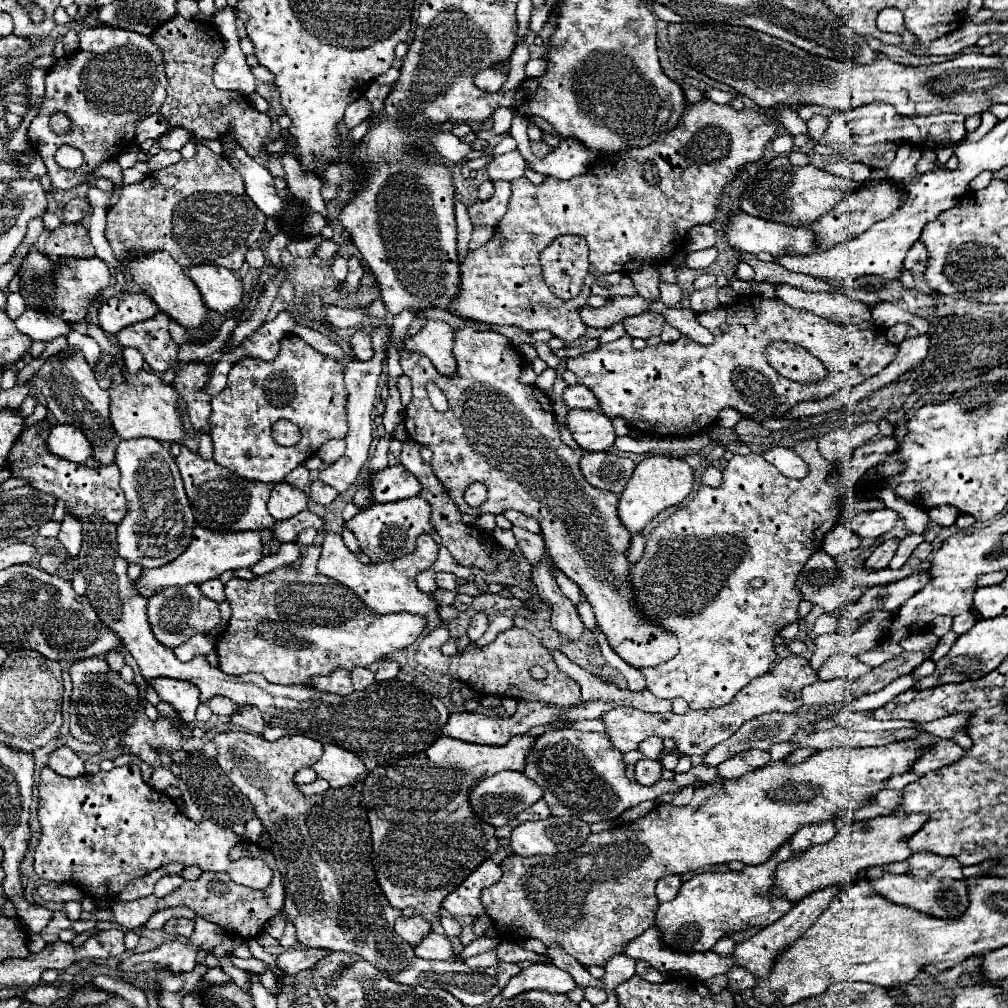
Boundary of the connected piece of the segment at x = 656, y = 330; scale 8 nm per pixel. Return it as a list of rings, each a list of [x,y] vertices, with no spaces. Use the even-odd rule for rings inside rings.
[[[646,311],[634,317],[626,317],[624,319],[624,329],[630,337],[640,337],[640,339],[648,339],[652,335],[662,335],[662,327],[664,327],[666,319],[660,313],[654,311]]]

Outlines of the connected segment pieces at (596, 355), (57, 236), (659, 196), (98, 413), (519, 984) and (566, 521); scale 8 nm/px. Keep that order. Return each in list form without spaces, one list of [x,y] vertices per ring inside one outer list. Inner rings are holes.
[[[742,295],[730,307],[704,311],[698,315],[698,321],[700,325],[708,327],[708,331],[712,331],[714,335],[712,345],[698,345],[690,337],[682,335],[674,343],[658,343],[654,347],[644,347],[642,351],[634,351],[630,345],[630,337],[624,335],[618,341],[598,347],[596,351],[582,353],[574,359],[566,359],[566,367],[574,371],[580,385],[588,387],[600,399],[602,415],[610,419],[624,417],[630,423],[630,427],[640,429],[640,431],[642,429],[652,431],[658,435],[696,435],[696,433],[706,431],[710,425],[714,425],[718,419],[718,413],[724,407],[732,407],[748,417],[752,415],[782,417],[802,401],[820,401],[840,389],[848,389],[848,387],[864,383],[868,377],[878,375],[884,367],[888,367],[898,353],[898,345],[886,339],[884,329],[880,325],[872,323],[872,325],[866,325],[864,329],[856,325],[840,325],[828,319],[822,319],[810,311],[792,309],[780,299],[762,299],[758,295]],[[728,309],[736,311],[736,315],[730,315]],[[722,323],[728,323],[730,331],[726,333],[720,331]],[[774,341],[802,345],[806,351],[810,351],[822,361],[822,365],[828,369],[828,377],[818,383],[796,383],[796,381],[782,377],[764,359],[764,347],[768,347]]]
[[[74,223],[60,225],[58,229],[50,231],[46,239],[46,255],[52,261],[60,261],[64,257],[94,257],[88,229],[82,223]]]
[[[704,99],[702,103],[696,103],[696,105],[688,105],[678,127],[664,133],[656,143],[648,145],[648,147],[636,147],[636,149],[626,149],[626,151],[618,151],[618,153],[608,153],[608,155],[600,155],[594,163],[594,167],[584,173],[584,175],[578,175],[578,177],[572,177],[568,181],[562,181],[562,179],[554,179],[554,177],[548,177],[540,187],[534,187],[526,177],[520,177],[516,181],[512,181],[512,195],[510,195],[510,201],[508,201],[508,211],[506,215],[502,217],[500,225],[496,227],[496,233],[494,237],[484,243],[482,247],[478,247],[476,251],[470,251],[466,261],[460,265],[460,291],[456,293],[456,297],[452,299],[450,303],[450,311],[460,315],[460,317],[466,317],[466,319],[474,319],[474,321],[484,321],[484,323],[490,323],[490,325],[516,325],[524,331],[538,331],[538,329],[548,329],[552,331],[556,337],[564,339],[568,345],[576,343],[578,339],[582,339],[586,335],[586,325],[582,323],[580,315],[578,315],[578,309],[586,305],[586,299],[590,297],[590,285],[592,281],[598,277],[598,275],[604,275],[604,273],[610,273],[610,271],[632,271],[634,267],[648,267],[648,265],[660,265],[660,263],[666,263],[674,257],[674,253],[678,253],[678,249],[684,249],[684,243],[686,243],[686,235],[688,231],[694,227],[694,225],[702,225],[702,223],[710,223],[714,217],[716,217],[716,211],[718,211],[718,197],[722,193],[722,187],[726,183],[730,183],[734,179],[734,175],[738,173],[740,167],[744,167],[746,163],[752,163],[752,161],[758,161],[762,155],[764,155],[764,149],[766,149],[766,143],[776,135],[776,131],[780,129],[780,121],[776,121],[776,113],[780,111],[780,107],[770,107],[770,109],[762,109],[762,111],[754,111],[754,109],[742,109],[742,111],[736,111],[732,109],[730,105],[716,105],[712,103],[710,99]],[[558,235],[582,235],[588,243],[588,249],[590,249],[590,273],[588,277],[584,279],[584,289],[580,289],[580,295],[574,297],[572,301],[562,301],[558,297],[554,297],[554,293],[548,289],[548,285],[544,283],[544,277],[540,273],[540,253],[558,237]]]
[[[76,353],[76,355],[68,357],[68,359],[60,359],[60,357],[52,355],[40,367],[38,375],[34,377],[34,385],[46,397],[48,409],[54,413],[58,423],[76,425],[88,437],[88,441],[90,441],[90,445],[94,449],[92,459],[96,461],[96,465],[114,463],[114,455],[116,455],[116,447],[120,443],[120,435],[114,433],[112,421],[108,417],[110,415],[108,413],[110,397],[108,397],[108,391],[100,389],[92,369],[88,367],[88,363],[84,361],[84,357],[80,353]]]
[[[530,965],[522,969],[512,981],[508,981],[506,989],[502,991],[504,999],[512,999],[514,995],[528,991],[528,989],[550,989],[554,993],[568,993],[576,987],[576,983],[568,977],[566,971],[558,969],[556,965]]]
[[[462,327],[456,333],[454,341],[454,355],[458,359],[458,375],[456,377],[442,377],[432,361],[426,355],[420,353],[408,353],[400,351],[400,365],[404,375],[412,379],[414,395],[410,405],[406,407],[404,425],[410,435],[420,445],[426,445],[434,451],[432,457],[432,469],[436,477],[442,481],[442,485],[448,489],[450,497],[456,501],[462,513],[470,515],[482,515],[482,513],[504,513],[506,509],[516,509],[526,515],[532,515],[540,521],[542,537],[546,543],[546,549],[554,561],[554,565],[570,579],[574,581],[582,593],[586,595],[588,603],[594,609],[596,621],[600,631],[606,635],[608,645],[614,649],[618,657],[622,657],[628,665],[636,669],[644,667],[656,667],[668,659],[672,659],[678,653],[678,641],[672,631],[648,621],[644,613],[640,613],[634,591],[630,583],[630,569],[632,563],[626,559],[626,553],[630,549],[632,533],[624,529],[620,517],[618,517],[618,495],[610,491],[602,491],[592,487],[580,467],[578,461],[582,457],[582,449],[568,447],[560,439],[560,431],[556,427],[556,417],[552,411],[552,403],[544,391],[540,391],[534,385],[522,385],[520,383],[520,371],[522,371],[522,357],[514,349],[514,345],[500,333],[494,331],[476,331],[472,327]],[[434,381],[438,389],[448,399],[448,409],[444,413],[436,411],[430,405],[426,383]],[[472,483],[482,483],[488,491],[486,501],[480,507],[470,507],[464,501],[464,491]]]

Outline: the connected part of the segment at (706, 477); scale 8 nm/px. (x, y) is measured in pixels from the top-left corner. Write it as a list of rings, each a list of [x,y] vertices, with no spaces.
[[[708,465],[706,471],[702,473],[702,483],[708,485],[708,487],[720,487],[720,483],[722,483],[720,469],[716,469],[714,465]]]

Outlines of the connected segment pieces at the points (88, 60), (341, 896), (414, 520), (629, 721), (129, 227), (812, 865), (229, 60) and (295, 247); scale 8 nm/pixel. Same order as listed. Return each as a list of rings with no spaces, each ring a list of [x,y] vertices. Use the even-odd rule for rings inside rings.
[[[82,25],[78,37],[80,49],[70,57],[58,59],[47,73],[42,107],[28,129],[32,147],[48,167],[52,189],[72,189],[80,185],[100,163],[114,155],[118,157],[122,149],[126,151],[134,141],[136,123],[144,117],[142,111],[148,109],[150,115],[154,115],[166,99],[168,79],[164,73],[162,53],[148,37],[126,29],[94,25]],[[58,111],[68,115],[72,121],[72,129],[64,135],[52,133],[50,129],[50,117]],[[62,145],[82,151],[84,163],[78,169],[62,169],[56,165],[54,153]]]
[[[246,731],[220,733],[214,739],[218,747],[218,765],[230,777],[230,781],[250,799],[256,817],[262,821],[264,829],[272,841],[272,853],[276,857],[276,869],[282,875],[286,889],[284,913],[288,921],[296,927],[298,943],[306,947],[322,947],[332,951],[356,953],[362,959],[370,961],[376,969],[386,971],[388,975],[398,973],[414,957],[410,945],[406,945],[396,931],[392,929],[394,921],[402,915],[400,909],[388,905],[372,865],[372,837],[370,823],[366,817],[366,805],[362,793],[348,793],[346,797],[330,795],[302,795],[294,785],[294,773],[302,767],[314,765],[322,755],[322,743],[310,737],[282,737],[274,743],[266,741],[262,735]],[[340,921],[348,921],[352,929],[340,929]]]
[[[412,497],[388,505],[372,505],[368,509],[362,509],[350,521],[342,521],[342,527],[356,535],[360,549],[368,555],[372,563],[384,563],[414,553],[416,539],[420,535],[432,535],[436,531],[434,525],[430,525],[430,513],[432,507],[428,505],[428,501],[424,501],[422,497]]]
[[[790,655],[782,659],[774,667],[774,671],[766,673],[764,677],[756,677],[756,681],[750,681],[748,687],[744,687],[732,703],[716,709],[702,709],[702,711],[688,711],[686,715],[676,715],[676,713],[646,713],[640,709],[630,709],[630,707],[616,707],[610,713],[602,717],[606,723],[606,733],[610,735],[612,745],[626,753],[638,749],[640,741],[646,737],[672,737],[676,741],[676,749],[682,751],[684,755],[706,755],[708,749],[718,745],[720,741],[726,741],[732,733],[740,729],[742,723],[760,717],[764,713],[794,713],[796,709],[802,707],[800,701],[800,691],[806,685],[812,685],[812,681],[818,681],[818,673],[810,667],[810,663],[800,657],[800,655]]]
[[[198,147],[194,159],[182,159],[140,183],[122,187],[118,203],[108,209],[106,239],[120,265],[126,265],[130,257],[168,251],[182,267],[208,263],[238,271],[246,251],[260,239],[264,221],[266,215],[244,193],[240,173],[222,155]]]
[[[912,813],[906,817],[882,815],[882,817],[874,817],[866,821],[848,823],[836,831],[832,841],[810,847],[800,857],[796,857],[796,861],[788,859],[780,863],[776,869],[776,887],[772,893],[782,895],[788,901],[800,901],[802,897],[806,897],[808,893],[816,889],[824,889],[836,883],[840,885],[850,883],[858,877],[858,873],[862,873],[864,869],[872,865],[888,865],[896,861],[906,861],[908,857],[912,857],[908,839],[914,833],[918,833],[928,819],[930,815],[926,813]]]
[[[234,9],[216,11],[214,25],[218,27],[218,33],[224,41],[224,53],[216,59],[214,65],[214,85],[218,89],[238,91],[246,97],[256,91],[254,75],[250,73],[250,67],[246,63],[246,55],[240,49],[240,37],[236,33],[234,23]]]
[[[320,235],[308,237],[306,241],[290,241],[290,243],[288,243],[288,251],[290,251],[294,257],[310,257],[310,255],[316,251],[316,247],[320,245],[320,241],[322,241]]]

